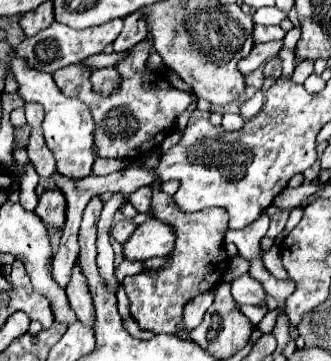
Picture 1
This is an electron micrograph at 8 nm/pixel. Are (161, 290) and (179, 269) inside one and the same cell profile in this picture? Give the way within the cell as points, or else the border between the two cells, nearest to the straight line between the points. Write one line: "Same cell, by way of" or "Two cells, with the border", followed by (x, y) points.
Same cell, by way of (164, 275)

